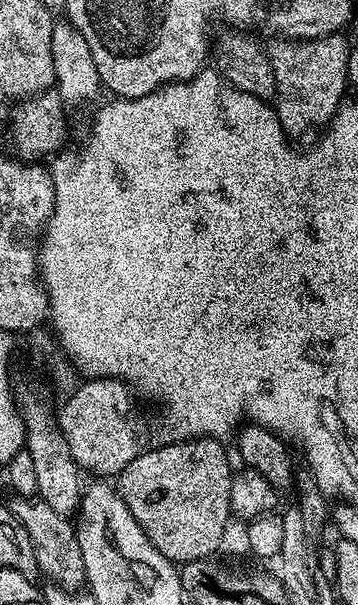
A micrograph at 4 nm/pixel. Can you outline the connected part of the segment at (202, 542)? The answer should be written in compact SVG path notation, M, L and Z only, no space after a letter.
M191 439L188 441L169 441L166 447L157 447L154 451L142 450L120 475L116 476L115 486L121 500L127 505L131 517L139 521L143 533L174 565L209 559L221 547L225 539L225 530L231 520L231 481L235 467L229 464L226 444L219 439Z

